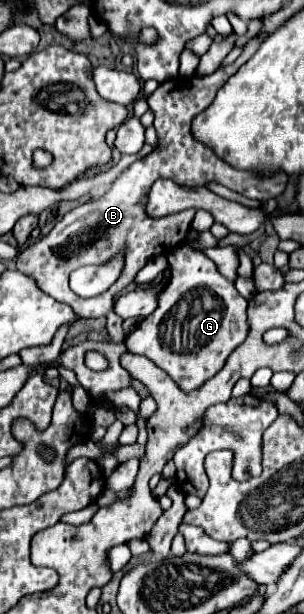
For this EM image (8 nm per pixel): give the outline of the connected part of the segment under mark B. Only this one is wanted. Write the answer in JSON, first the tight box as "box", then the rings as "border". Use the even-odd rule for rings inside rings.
{"box":[16,33,288,343],"border":[[[264,33],[252,37],[244,45],[242,55],[232,65],[218,69],[212,75],[174,77],[174,81],[164,81],[154,93],[150,93],[148,105],[154,111],[154,127],[156,127],[156,135],[158,135],[158,145],[146,157],[134,161],[112,183],[108,193],[104,193],[96,201],[88,201],[88,203],[72,209],[70,213],[66,213],[46,237],[28,245],[16,259],[16,267],[24,275],[34,277],[36,285],[44,293],[54,297],[56,301],[68,303],[76,311],[76,315],[80,315],[84,319],[106,317],[106,329],[111,336],[110,340],[114,343],[123,341],[125,338],[122,331],[123,319],[113,312],[115,296],[136,279],[136,273],[146,265],[148,257],[152,259],[158,255],[168,255],[170,251],[174,251],[178,245],[182,245],[186,241],[186,237],[190,233],[192,217],[196,213],[196,209],[186,209],[186,211],[166,215],[160,219],[150,217],[146,213],[146,201],[148,201],[148,191],[156,179],[172,179],[185,187],[202,186],[206,183],[232,183],[232,191],[236,191],[244,197],[250,197],[250,199],[258,199],[258,201],[278,197],[288,183],[288,177],[284,173],[278,173],[272,179],[262,179],[260,175],[250,173],[250,171],[236,171],[236,169],[228,167],[224,161],[216,159],[216,155],[212,155],[212,151],[208,151],[208,147],[200,147],[200,143],[196,143],[190,135],[192,117],[196,113],[204,111],[212,103],[216,91],[228,81],[228,77],[232,77],[250,59],[250,55],[254,55],[254,51],[260,47],[260,43],[264,39],[266,39]],[[120,249],[126,249],[126,267],[124,267],[120,279],[106,293],[92,297],[92,299],[80,299],[76,293],[72,293],[72,289],[68,287],[68,275],[74,269],[78,269],[82,265],[104,263]]]}

